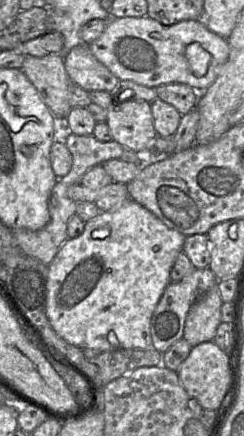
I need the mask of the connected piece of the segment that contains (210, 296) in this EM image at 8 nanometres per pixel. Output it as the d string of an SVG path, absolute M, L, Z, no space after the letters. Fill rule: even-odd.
M218 283L200 297L190 308L183 332L183 338L192 346L213 341L221 320L223 301Z

